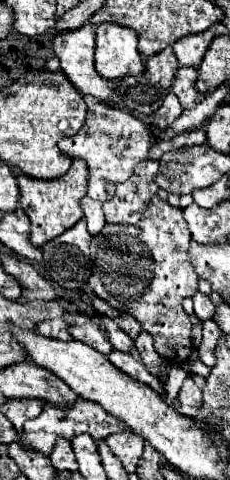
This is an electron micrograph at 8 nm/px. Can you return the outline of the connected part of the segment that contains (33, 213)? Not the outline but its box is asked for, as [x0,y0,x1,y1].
[17,158,89,248]

